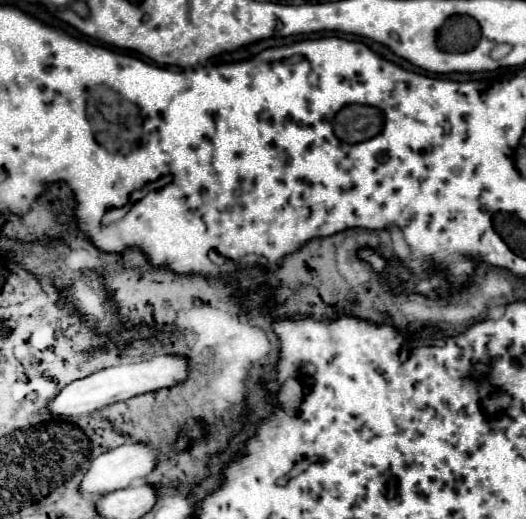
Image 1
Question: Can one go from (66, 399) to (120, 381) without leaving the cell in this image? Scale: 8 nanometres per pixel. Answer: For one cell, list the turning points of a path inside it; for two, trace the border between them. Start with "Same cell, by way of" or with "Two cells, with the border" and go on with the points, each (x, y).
Same cell, by way of (93, 393)

